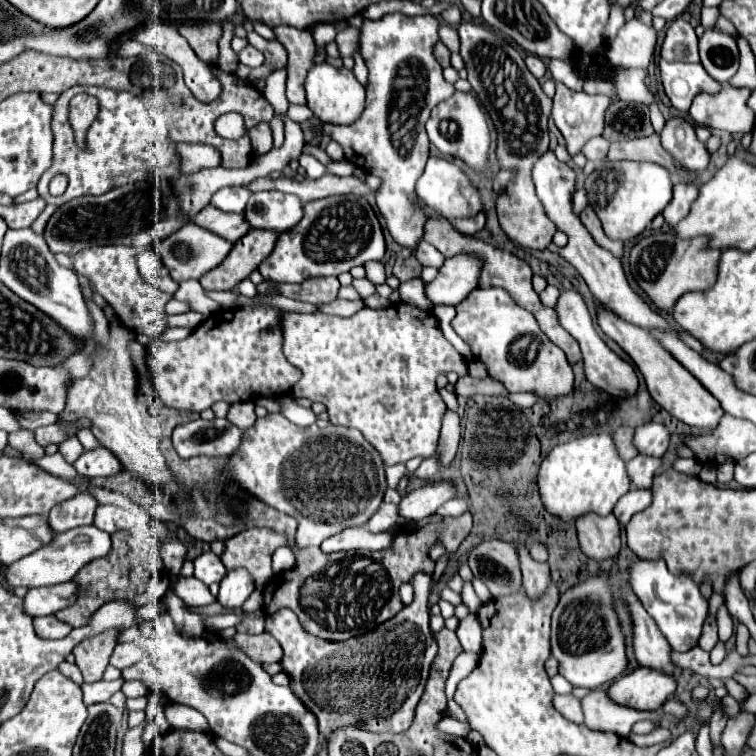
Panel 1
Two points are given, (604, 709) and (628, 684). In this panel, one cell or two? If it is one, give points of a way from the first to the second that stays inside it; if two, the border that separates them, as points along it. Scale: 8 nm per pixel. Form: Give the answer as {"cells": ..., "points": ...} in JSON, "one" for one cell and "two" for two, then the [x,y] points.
{"cells":"two","points":[[607,686],[606,692],[609,699],[613,703],[617,703],[617,705],[623,705],[623,707],[630,707],[639,711],[661,712]]}

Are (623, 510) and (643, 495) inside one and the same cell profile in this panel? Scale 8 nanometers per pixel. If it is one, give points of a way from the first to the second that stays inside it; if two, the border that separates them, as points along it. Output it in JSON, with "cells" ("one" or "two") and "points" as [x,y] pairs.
{"cells":"one","points":[[633,500]]}

